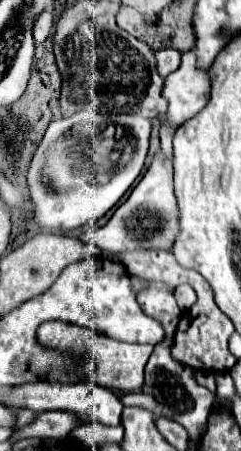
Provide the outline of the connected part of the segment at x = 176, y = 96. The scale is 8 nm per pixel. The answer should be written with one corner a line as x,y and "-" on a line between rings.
188,51
182,55
182,65
178,71
170,73
166,79
164,79
164,87
162,87
162,97
168,101
168,137
162,137
162,149
166,151
166,155
172,159
172,129
182,125
184,121
188,121
190,117
194,117
204,105
206,105
206,97
208,97
208,91
210,91
210,79
206,79
206,71
198,69
196,67
196,61
194,61
194,53

